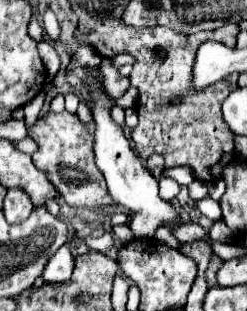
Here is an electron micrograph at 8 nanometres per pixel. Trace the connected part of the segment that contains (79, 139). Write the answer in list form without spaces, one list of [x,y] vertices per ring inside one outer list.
[[[49,112],[37,120],[31,138],[39,144],[37,152],[33,154],[33,164],[47,174],[51,184],[57,188],[61,198],[73,208],[97,208],[111,204],[111,196],[107,192],[107,184],[103,174],[99,172],[93,156],[95,144],[95,124],[83,124],[77,114],[71,112]]]

